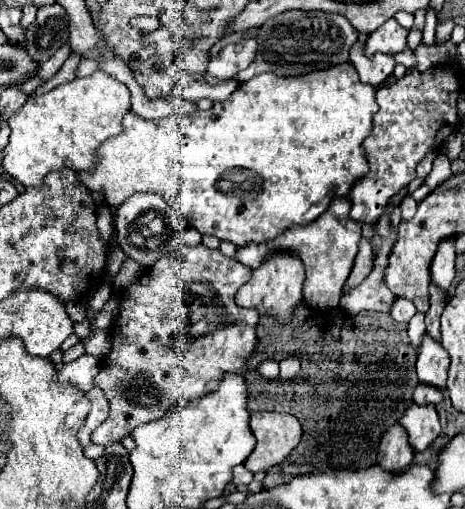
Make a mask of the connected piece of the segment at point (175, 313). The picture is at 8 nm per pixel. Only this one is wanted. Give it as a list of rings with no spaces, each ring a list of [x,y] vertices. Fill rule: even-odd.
[[[204,244],[196,248],[180,246],[176,252],[156,260],[136,284],[122,292],[120,316],[114,324],[110,354],[94,376],[94,384],[102,388],[110,402],[108,418],[92,432],[94,444],[110,446],[120,442],[136,426],[158,420],[170,414],[170,410],[218,390],[224,374],[246,372],[246,360],[254,356],[258,342],[258,312],[238,308],[234,304],[234,296],[251,275],[251,268],[233,258],[226,258],[220,250],[210,250]],[[194,282],[218,288],[220,308],[224,308],[220,328],[206,332],[200,338],[190,334],[192,320],[186,304],[188,286]]]

